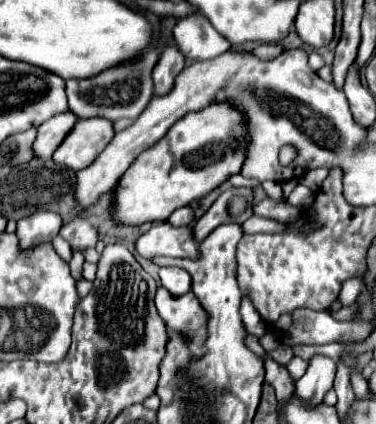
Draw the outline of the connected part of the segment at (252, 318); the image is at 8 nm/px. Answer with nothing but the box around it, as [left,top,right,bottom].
[239,297,267,337]

